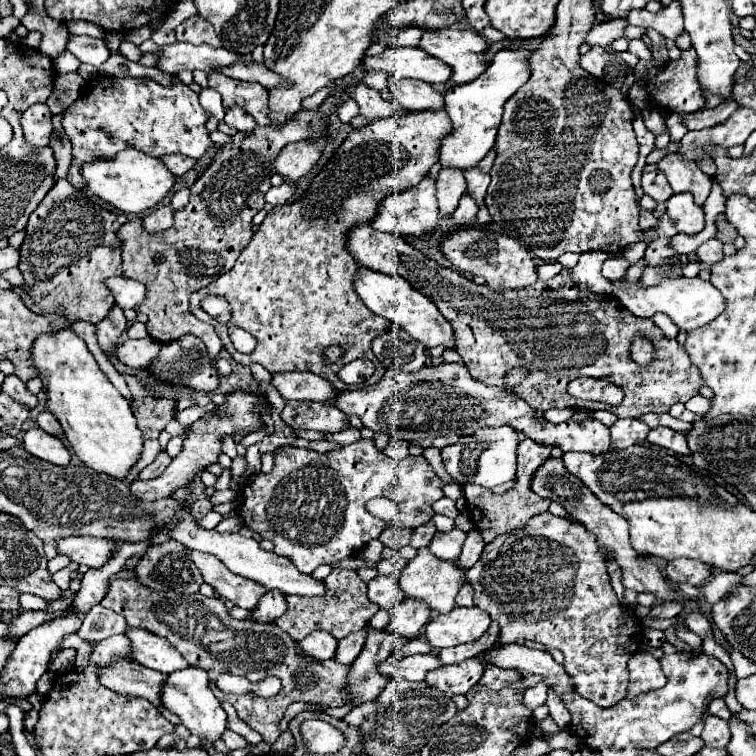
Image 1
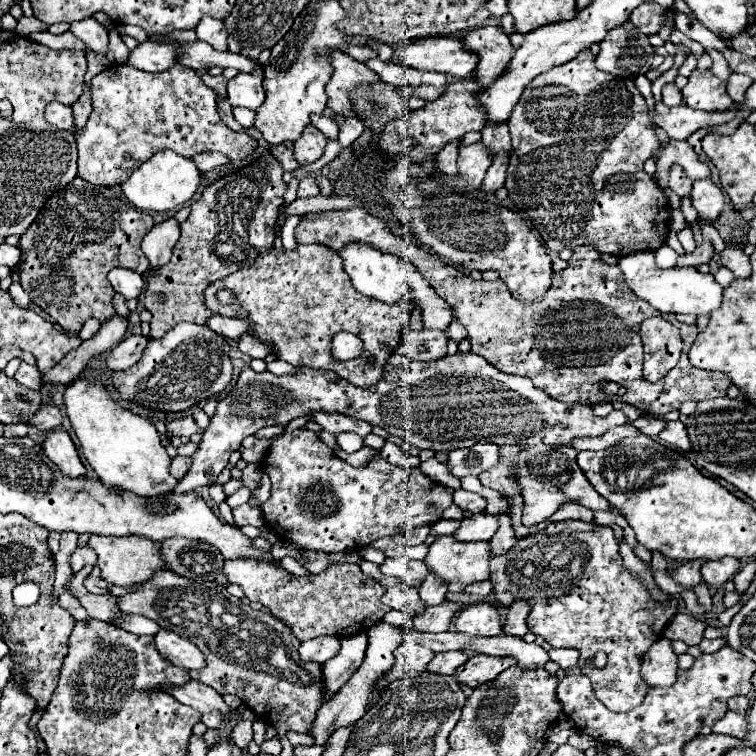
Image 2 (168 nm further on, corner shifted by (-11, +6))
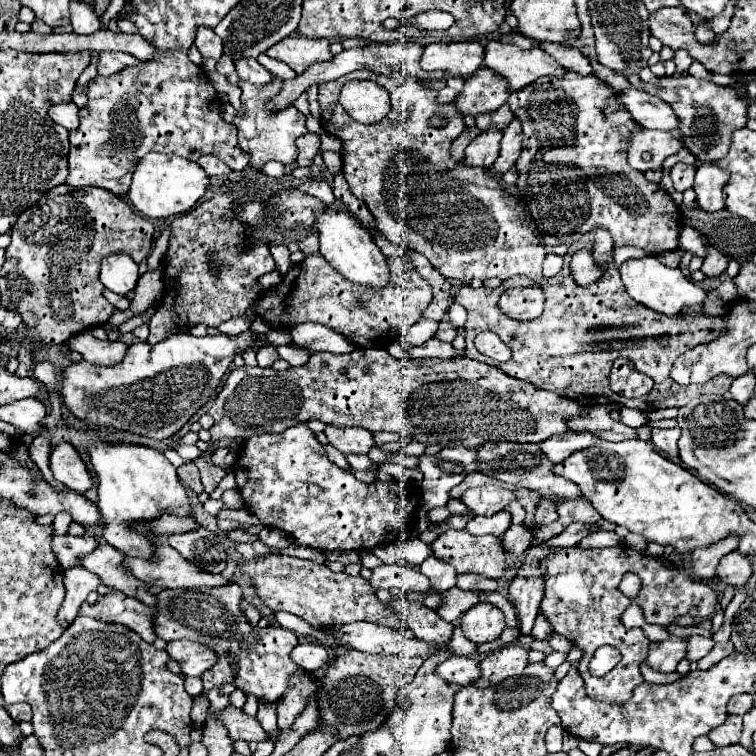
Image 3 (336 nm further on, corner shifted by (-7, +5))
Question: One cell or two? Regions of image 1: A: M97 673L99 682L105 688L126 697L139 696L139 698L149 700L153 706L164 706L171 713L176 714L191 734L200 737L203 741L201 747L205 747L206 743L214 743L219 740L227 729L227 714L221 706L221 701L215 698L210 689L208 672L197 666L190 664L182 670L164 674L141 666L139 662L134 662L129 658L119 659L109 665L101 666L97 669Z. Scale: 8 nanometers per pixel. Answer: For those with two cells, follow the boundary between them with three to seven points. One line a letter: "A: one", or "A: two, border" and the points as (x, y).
A: two, border (168, 674), (159, 688), (159, 697), (163, 705)

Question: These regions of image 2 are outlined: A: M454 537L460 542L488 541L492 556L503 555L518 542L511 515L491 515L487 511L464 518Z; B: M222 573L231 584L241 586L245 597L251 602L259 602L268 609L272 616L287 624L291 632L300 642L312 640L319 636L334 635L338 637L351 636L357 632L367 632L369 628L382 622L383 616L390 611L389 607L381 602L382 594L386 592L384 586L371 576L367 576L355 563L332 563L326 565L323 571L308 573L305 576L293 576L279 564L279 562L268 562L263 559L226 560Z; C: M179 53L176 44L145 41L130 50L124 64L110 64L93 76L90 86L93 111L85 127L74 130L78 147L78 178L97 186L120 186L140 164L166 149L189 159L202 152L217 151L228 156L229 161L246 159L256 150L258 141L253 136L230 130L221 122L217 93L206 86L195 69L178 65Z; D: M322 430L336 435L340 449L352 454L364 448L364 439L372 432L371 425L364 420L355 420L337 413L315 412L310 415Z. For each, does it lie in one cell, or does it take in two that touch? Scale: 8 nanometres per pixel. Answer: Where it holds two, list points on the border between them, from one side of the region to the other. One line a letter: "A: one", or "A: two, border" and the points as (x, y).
A: two, border (498, 515), (498, 528), (487, 540)
B: one
C: two, border (124, 64), (126, 63), (136, 69), (148, 72), (160, 72), (174, 64), (177, 65)
D: two, border (336, 435), (347, 431), (357, 433), (363, 439)

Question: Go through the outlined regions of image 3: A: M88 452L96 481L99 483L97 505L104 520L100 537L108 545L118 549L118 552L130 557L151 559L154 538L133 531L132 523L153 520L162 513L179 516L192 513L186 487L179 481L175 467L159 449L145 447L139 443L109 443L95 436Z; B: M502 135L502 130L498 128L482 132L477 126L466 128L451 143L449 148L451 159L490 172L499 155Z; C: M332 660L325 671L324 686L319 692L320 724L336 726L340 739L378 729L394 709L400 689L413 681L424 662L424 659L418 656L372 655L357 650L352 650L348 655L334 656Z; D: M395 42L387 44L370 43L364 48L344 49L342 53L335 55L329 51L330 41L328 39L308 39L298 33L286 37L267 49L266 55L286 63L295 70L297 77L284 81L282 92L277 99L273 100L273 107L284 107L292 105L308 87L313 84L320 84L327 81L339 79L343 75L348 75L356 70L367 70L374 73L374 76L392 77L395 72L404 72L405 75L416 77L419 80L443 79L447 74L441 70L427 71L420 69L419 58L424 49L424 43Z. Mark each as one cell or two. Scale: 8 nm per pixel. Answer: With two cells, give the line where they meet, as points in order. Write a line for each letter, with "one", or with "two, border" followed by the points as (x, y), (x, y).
A: one
B: two, border (481, 132), (478, 132), (466, 145), (462, 160)
C: one
D: two, border (333, 57), (313, 63), (297, 75)

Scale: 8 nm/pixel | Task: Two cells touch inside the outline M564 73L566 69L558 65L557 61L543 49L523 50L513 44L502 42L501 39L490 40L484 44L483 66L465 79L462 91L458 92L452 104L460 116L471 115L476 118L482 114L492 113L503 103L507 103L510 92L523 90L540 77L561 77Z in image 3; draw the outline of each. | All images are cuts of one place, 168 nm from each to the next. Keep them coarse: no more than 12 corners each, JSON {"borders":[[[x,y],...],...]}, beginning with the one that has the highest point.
{"borders":[[[501,39],[484,44],[483,66],[510,92],[566,73],[543,49]],[[481,66],[465,79],[452,104],[476,118],[499,109],[504,79]]]}

